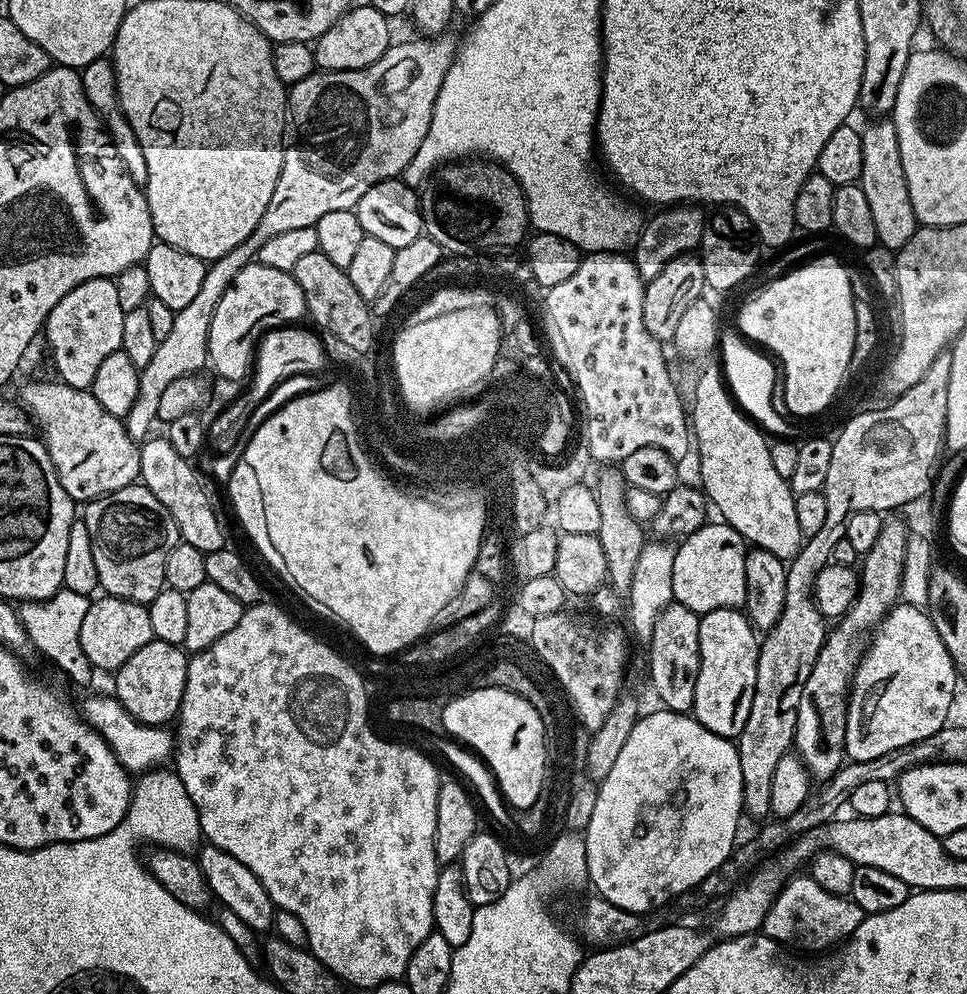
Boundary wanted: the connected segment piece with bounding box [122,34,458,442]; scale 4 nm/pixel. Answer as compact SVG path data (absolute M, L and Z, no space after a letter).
M440 34L435 38L420 39L424 40L404 40L401 44L396 44L397 42L389 43L386 54L382 54L382 58L378 58L378 62L374 62L362 70L342 70L341 72L317 70L310 73L306 78L302 78L302 82L291 85L288 92L290 124L291 127L292 124L296 127L296 136L300 141L297 144L289 143L284 149L282 174L278 174L278 186L274 186L274 195L270 197L270 203L266 205L266 210L262 214L262 222L258 222L254 234L250 234L250 238L246 238L246 242L242 242L234 250L230 250L230 254L222 254L222 258L211 261L205 267L202 286L198 290L198 294L187 306L182 306L182 310L176 312L174 326L170 329L170 335L158 341L154 358L150 358L150 366L140 369L138 398L134 398L134 406L130 406L128 413L122 417L124 429L128 431L132 440L143 442L149 439L150 433L153 431L153 429L151 430L152 424L155 425L157 423L158 405L161 402L162 393L165 392L166 386L170 386L170 382L178 382L178 378L183 376L197 375L201 371L199 368L208 364L208 331L210 330L210 322L212 321L214 310L218 306L218 302L222 302L222 294L226 294L226 286L230 286L230 282L234 282L234 278L238 278L238 270L242 270L246 265L253 263L254 257L259 253L261 246L274 234L286 234L286 230L302 230L303 228L315 226L318 218L322 218L322 214L331 214L334 210L346 210L347 208L355 209L356 203L362 198L362 194L366 194L366 190L370 190L370 186L374 186L383 180L399 177L403 173L404 167L410 162L410 158L414 158L414 154L418 154L418 146L422 146L422 138L426 138L426 130L430 130L430 118L434 114L434 102L438 98L438 90L446 78L448 67L456 59L458 51L457 41L452 41L448 34Z

